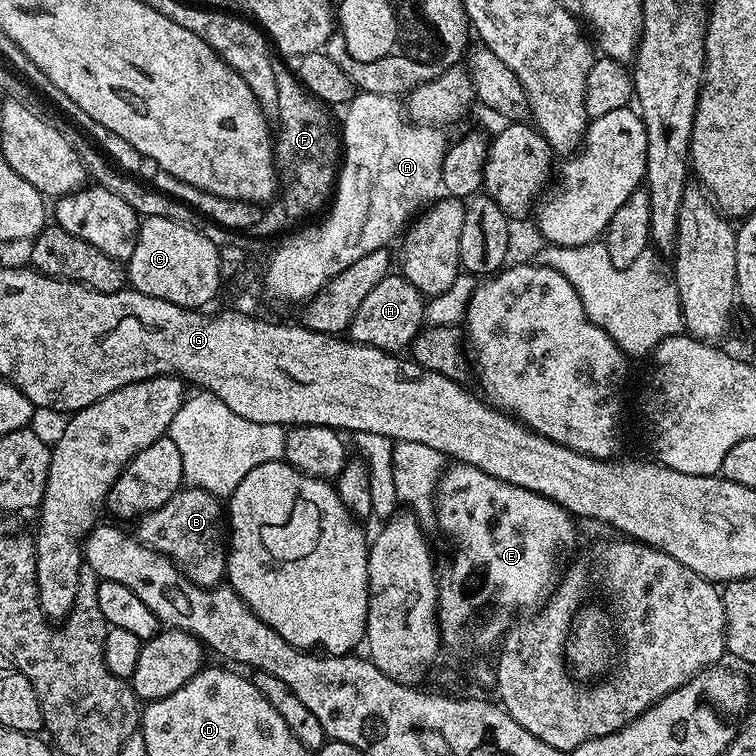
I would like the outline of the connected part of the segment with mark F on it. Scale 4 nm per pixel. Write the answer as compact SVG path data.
M274 59L274 82L278 90L275 119L280 120L280 132L278 128L274 140L278 191L258 218L254 232L260 236L291 233L312 218L307 216L323 213L334 195L342 163L342 140L337 129L336 132L332 129L329 109L304 87L297 73L283 63L287 64L283 59Z

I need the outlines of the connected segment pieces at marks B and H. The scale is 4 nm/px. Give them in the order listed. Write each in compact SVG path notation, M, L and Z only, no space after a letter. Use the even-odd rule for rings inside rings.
M181 487L170 502L139 517L136 526L134 535L140 543L170 557L173 564L199 588L215 588L225 579L228 566L226 508L215 493L202 488Z
M389 274L366 295L347 328L347 335L357 344L369 344L383 352L400 354L411 345L424 324L426 297L404 276Z

